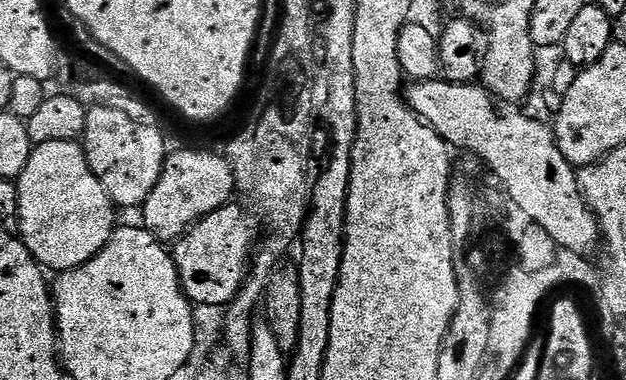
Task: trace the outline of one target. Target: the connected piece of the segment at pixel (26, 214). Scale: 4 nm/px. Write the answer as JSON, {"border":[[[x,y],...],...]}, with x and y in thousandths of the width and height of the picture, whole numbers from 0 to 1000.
{"border":[[[78,371],[61,379],[30,461],[27,489],[29,616],[62,700],[77,716],[99,718],[136,697],[150,671],[161,666],[187,605],[187,547],[174,508],[168,508],[168,487],[155,476],[125,374]]]}

